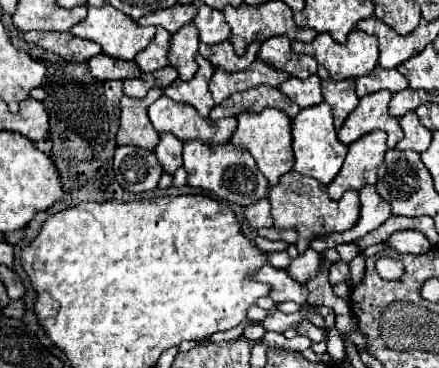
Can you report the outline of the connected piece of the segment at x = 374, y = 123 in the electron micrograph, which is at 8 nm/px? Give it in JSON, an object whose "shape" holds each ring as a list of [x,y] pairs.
{"shape":[[[377,91],[373,95],[361,97],[353,115],[349,115],[345,125],[339,129],[339,141],[343,145],[351,145],[361,135],[367,135],[371,131],[381,129],[387,133],[389,149],[395,149],[403,137],[403,131],[397,123],[397,119],[391,117],[387,111],[389,101],[391,101],[389,91]]]}

